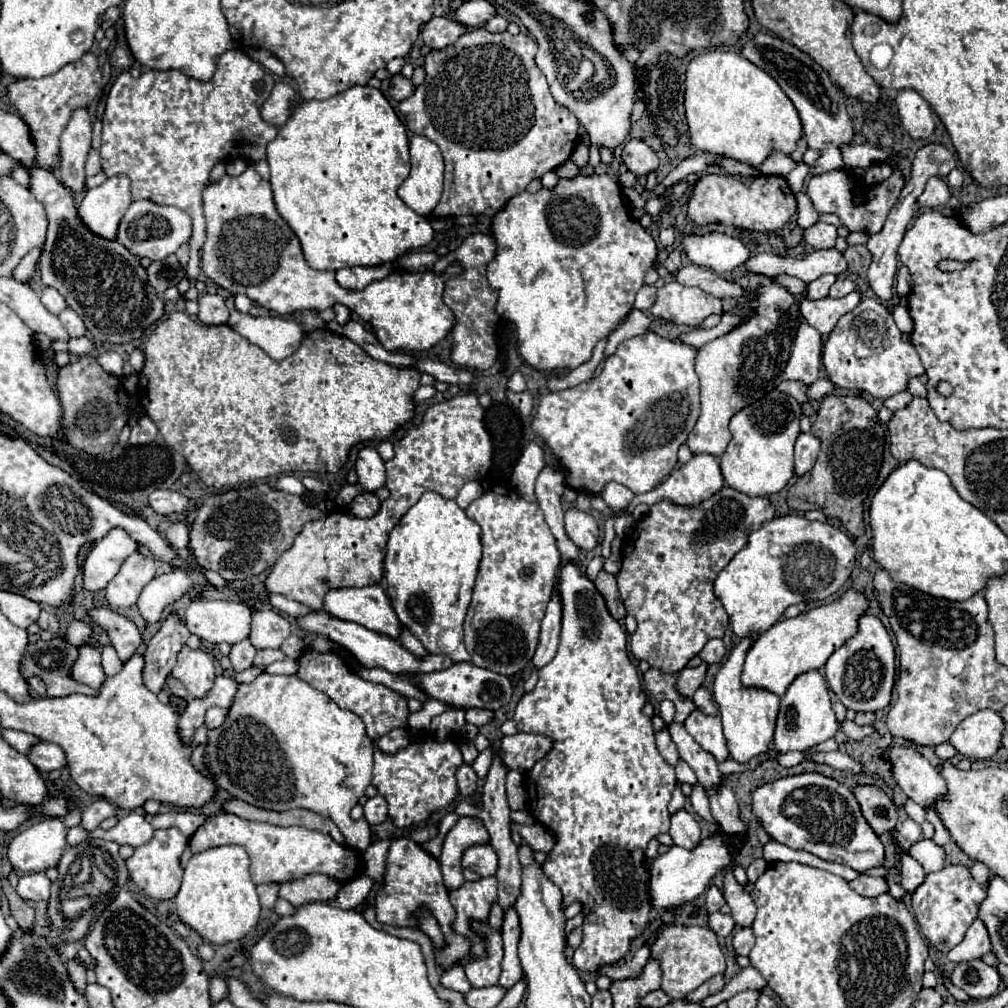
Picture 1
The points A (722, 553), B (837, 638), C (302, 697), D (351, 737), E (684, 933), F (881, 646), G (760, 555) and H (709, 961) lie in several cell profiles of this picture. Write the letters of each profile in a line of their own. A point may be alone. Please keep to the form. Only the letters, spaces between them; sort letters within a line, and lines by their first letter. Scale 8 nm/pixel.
A
B
C D
E H
F
G

